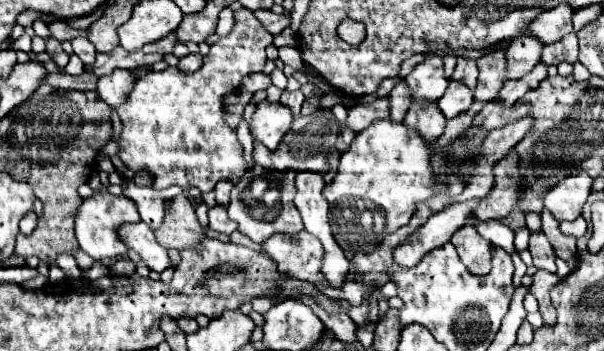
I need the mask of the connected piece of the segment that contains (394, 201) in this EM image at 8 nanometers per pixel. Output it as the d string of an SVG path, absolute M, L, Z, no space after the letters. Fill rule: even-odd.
M390 120L374 122L370 128L356 134L350 150L342 154L338 176L324 188L324 196L332 206L348 196L370 200L386 214L386 232L396 232L410 222L418 202L428 200L436 192L448 190L446 184L432 176L430 160L432 146L426 144L416 132Z

